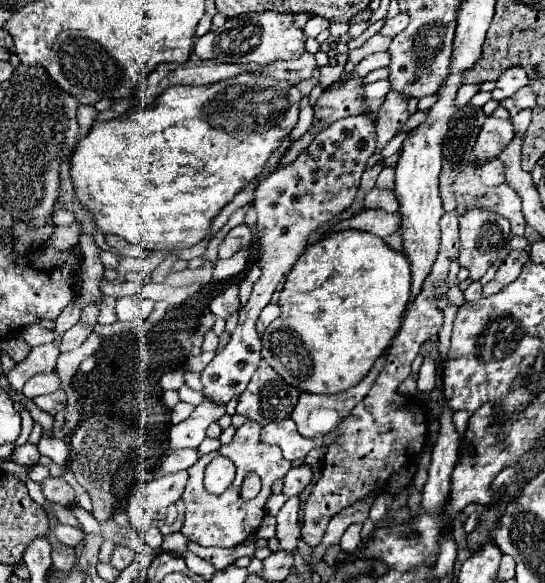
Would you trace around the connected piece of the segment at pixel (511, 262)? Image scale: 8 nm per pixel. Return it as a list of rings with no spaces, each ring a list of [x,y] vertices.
[[[511,251],[509,257],[501,263],[495,279],[489,281],[487,285],[483,285],[483,297],[489,297],[493,293],[499,293],[505,285],[513,283],[519,277],[519,273],[521,273],[521,269],[523,269],[523,265],[527,261],[529,261],[527,251]]]

